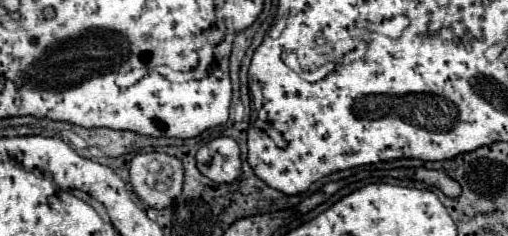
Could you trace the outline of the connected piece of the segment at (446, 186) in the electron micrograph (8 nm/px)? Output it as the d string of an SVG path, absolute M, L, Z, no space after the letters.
M420 167L420 169L416 169L416 179L426 183L426 185L438 187L446 197L458 197L460 195L460 185L442 171L432 171L432 169Z

